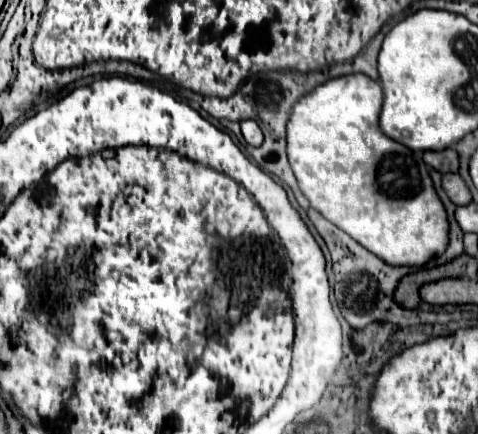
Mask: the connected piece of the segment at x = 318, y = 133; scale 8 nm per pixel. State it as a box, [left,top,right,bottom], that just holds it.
[288,73,450,267]

